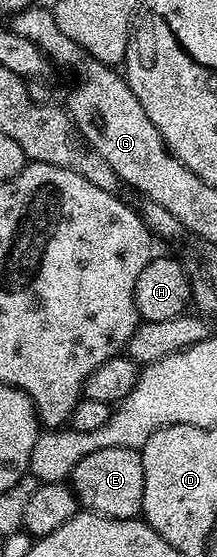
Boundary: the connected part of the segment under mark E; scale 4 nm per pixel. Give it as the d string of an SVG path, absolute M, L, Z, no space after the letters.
M109 447L88 453L84 461L75 465L72 472L72 486L78 502L93 514L106 515L109 519L133 519L141 512L144 501L144 465L141 454L133 447Z

